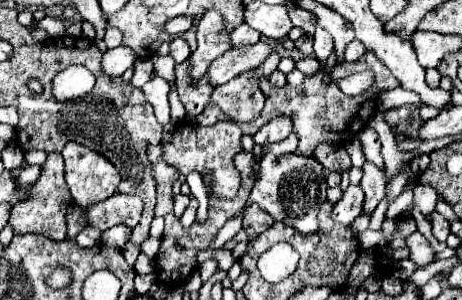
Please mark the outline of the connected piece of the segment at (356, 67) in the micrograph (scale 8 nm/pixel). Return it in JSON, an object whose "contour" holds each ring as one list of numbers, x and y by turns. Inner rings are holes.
{"contour":[[366,52,364,58,360,58,356,64,338,64,334,66,332,70,332,86,330,88,324,88,322,86,322,76,324,76,324,62,322,62,322,68,316,76,308,76,306,82,304,82,304,90,300,92,298,88,276,88,272,84,260,84,260,88,264,90,266,94,266,106,262,110,262,114,248,122,248,124,240,124,242,132,244,134,256,134,270,118,274,116,290,116,292,122,294,122,294,132,298,134,300,142,302,142,302,150,296,150,298,154,306,154,306,156,312,156,314,152,314,146,318,142,344,142,348,136,352,136,356,130,358,130,358,118,364,118,366,114,366,120,370,118,370,112,372,108,376,110,376,104,378,104,378,94,382,90,388,90,388,88,394,88,398,86,398,80,390,74,390,70,374,56,374,52],[364,70,372,70,374,72,374,84,362,92,362,96,346,96,338,86,336,86,336,80,338,78,346,78,348,74,356,74,356,72,364,72]]}

